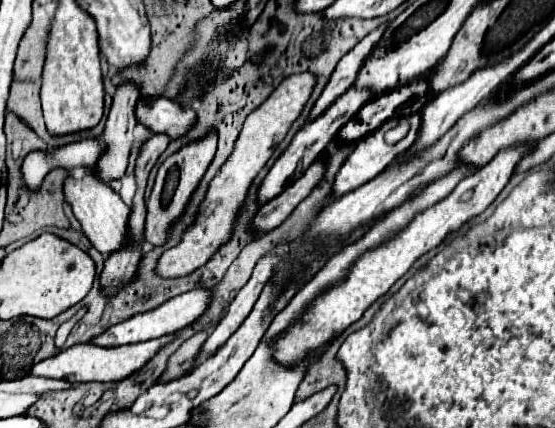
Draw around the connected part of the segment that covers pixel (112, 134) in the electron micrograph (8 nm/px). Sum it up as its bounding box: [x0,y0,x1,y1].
[93,84,139,184]

